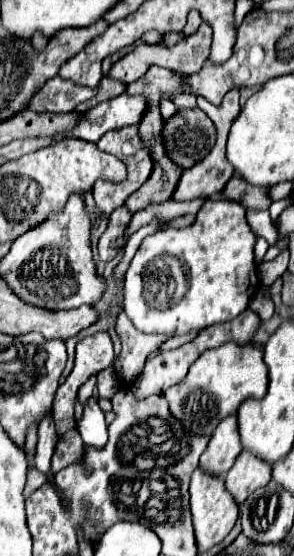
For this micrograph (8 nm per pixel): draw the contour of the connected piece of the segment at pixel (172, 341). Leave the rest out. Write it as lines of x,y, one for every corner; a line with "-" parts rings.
192,330
186,335
174,336
168,339
160,346
160,351
170,351
180,347
181,345
192,341
199,333
200,330

